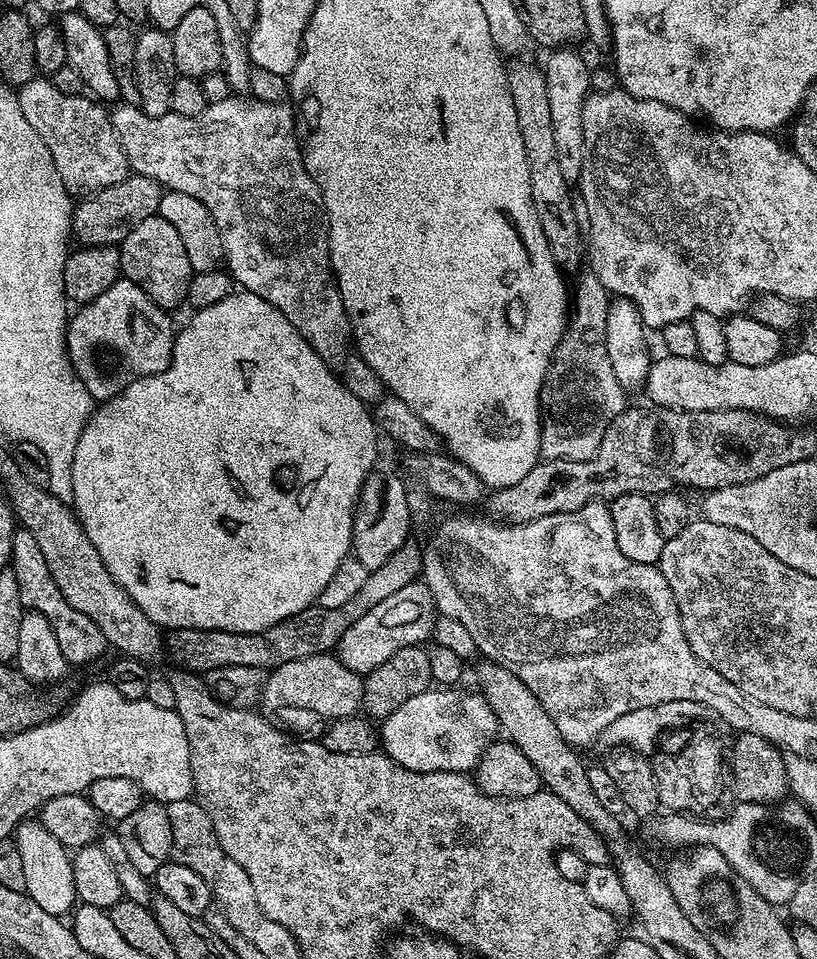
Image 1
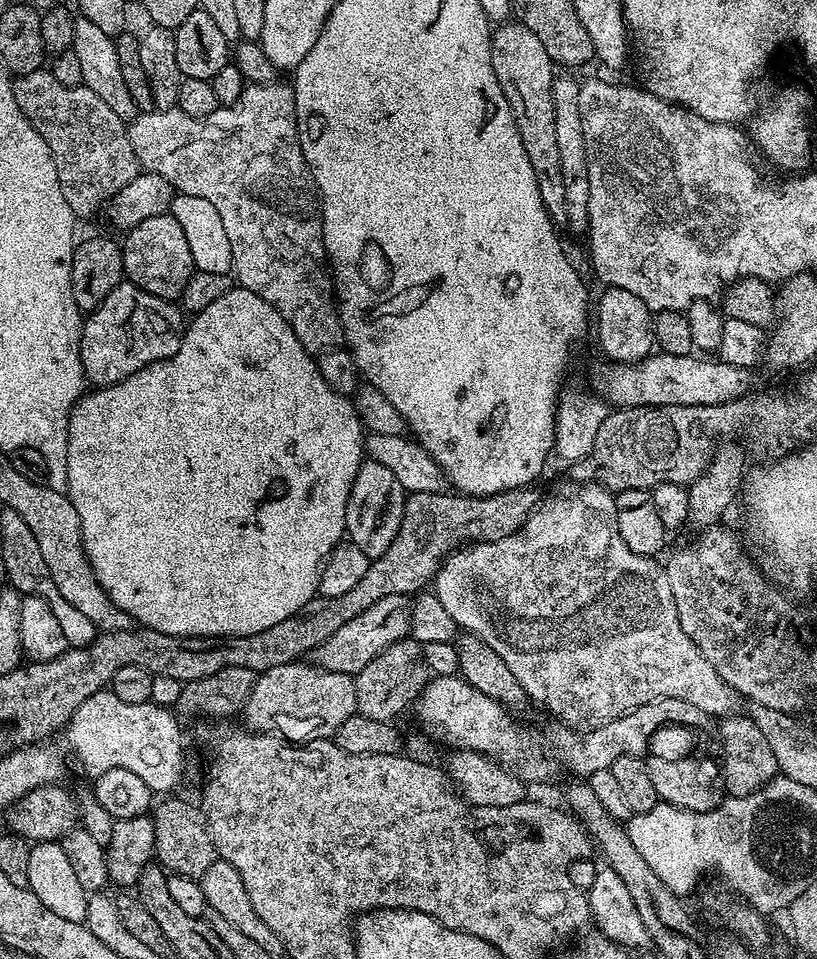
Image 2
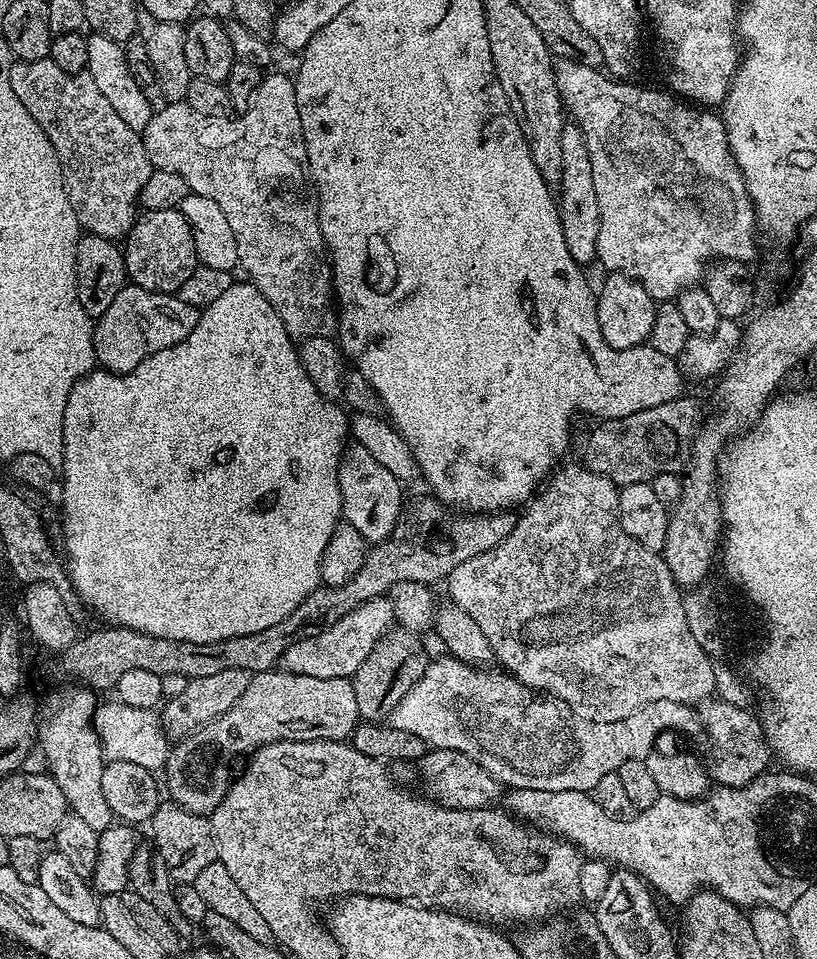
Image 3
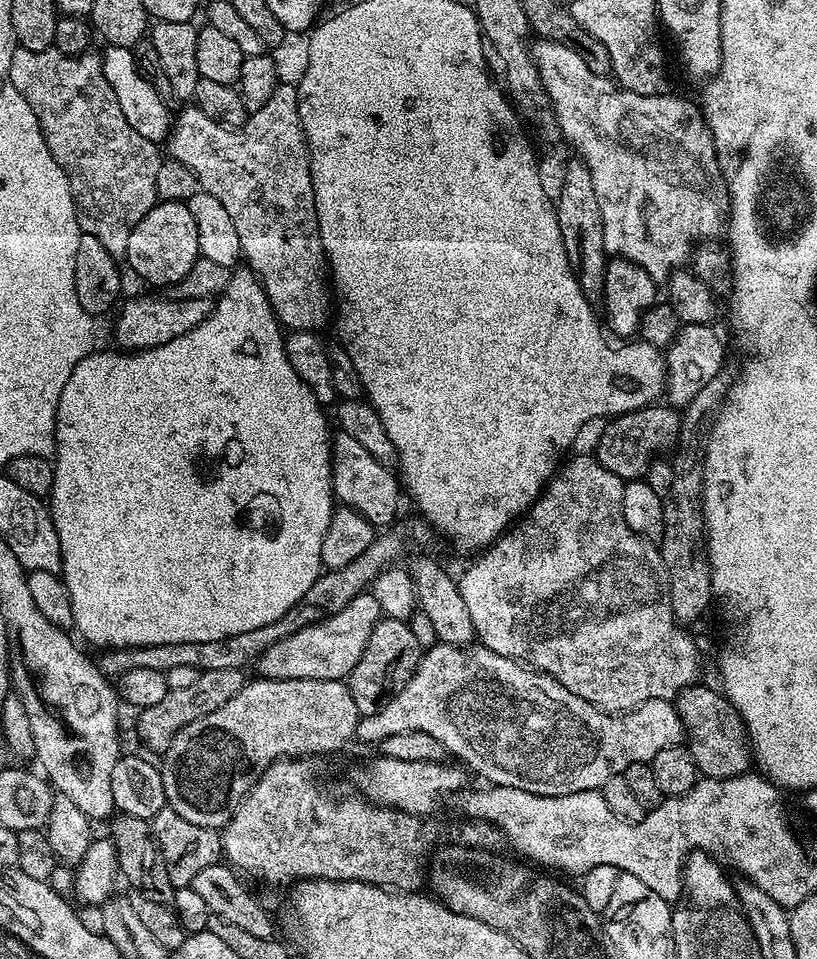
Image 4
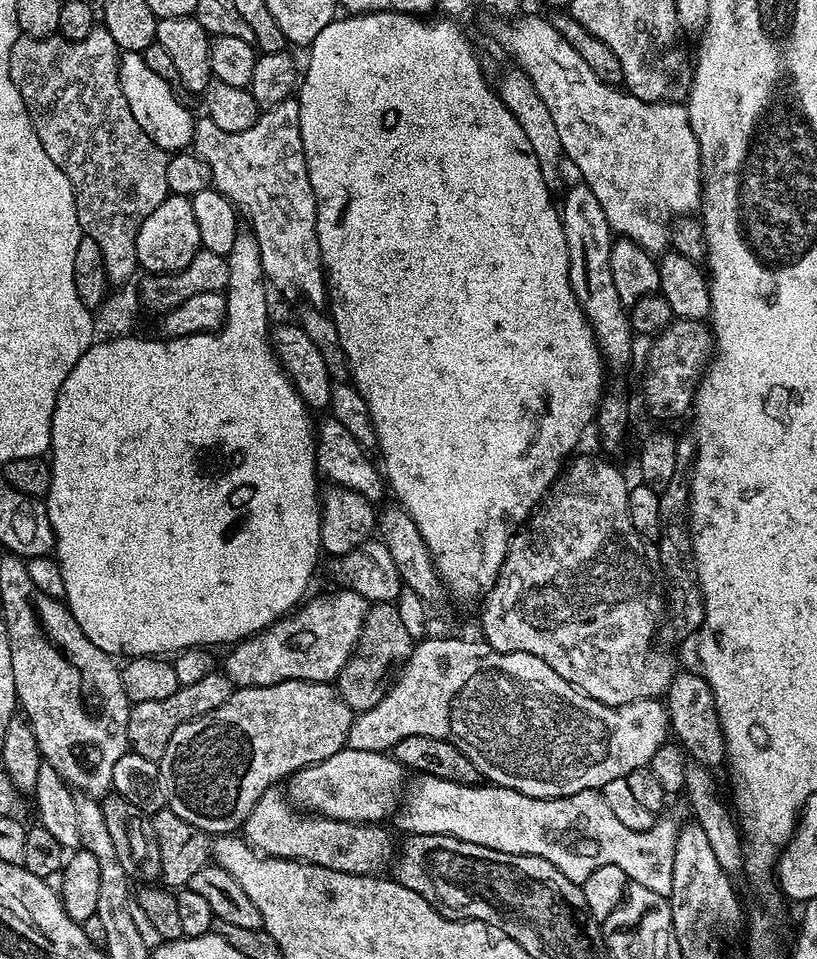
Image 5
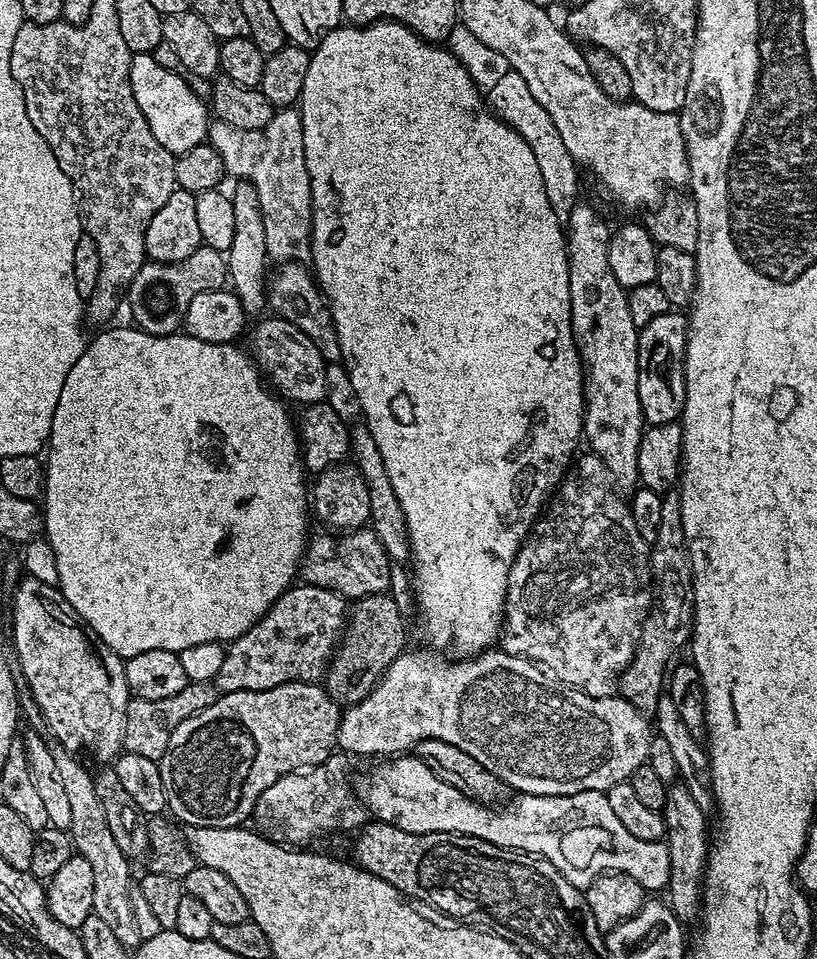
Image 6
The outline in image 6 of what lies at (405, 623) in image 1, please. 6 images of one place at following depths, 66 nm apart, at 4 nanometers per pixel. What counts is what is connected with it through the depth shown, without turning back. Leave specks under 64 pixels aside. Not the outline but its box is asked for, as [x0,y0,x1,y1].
[214,583,346,693]

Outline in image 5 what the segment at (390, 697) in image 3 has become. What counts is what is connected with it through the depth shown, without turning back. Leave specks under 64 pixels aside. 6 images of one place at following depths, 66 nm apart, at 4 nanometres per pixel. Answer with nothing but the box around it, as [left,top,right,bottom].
[334,603,414,713]

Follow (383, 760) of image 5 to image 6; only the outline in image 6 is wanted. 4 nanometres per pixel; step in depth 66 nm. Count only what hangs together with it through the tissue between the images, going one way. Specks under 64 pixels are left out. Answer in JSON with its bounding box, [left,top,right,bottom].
[255,754,370,846]

